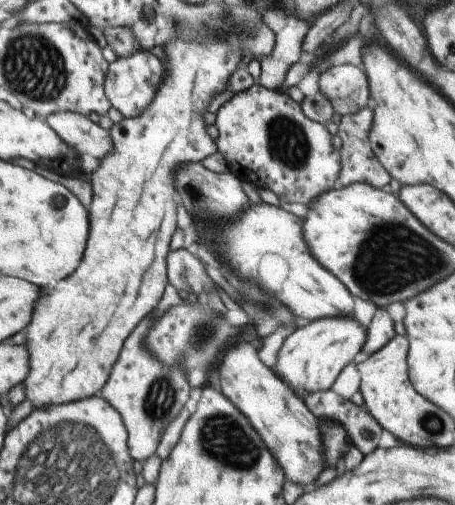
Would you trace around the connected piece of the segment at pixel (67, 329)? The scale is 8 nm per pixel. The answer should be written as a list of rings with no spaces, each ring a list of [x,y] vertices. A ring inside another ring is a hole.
[[[223,35],[212,42],[185,41],[175,38],[166,44],[162,49],[167,55],[166,78],[164,83],[160,85],[151,104],[137,117],[123,118],[119,122],[114,123],[109,129],[108,134],[112,139],[112,151],[102,160],[99,160],[97,171],[91,172],[90,186],[93,193],[93,201],[89,207],[89,237],[87,237],[87,245],[81,257],[79,267],[65,279],[59,281],[57,287],[43,287],[41,289],[41,301],[37,301],[37,309],[33,309],[33,317],[31,323],[27,325],[27,351],[29,351],[29,375],[25,377],[23,385],[25,385],[25,397],[32,403],[33,408],[40,408],[49,404],[62,404],[70,401],[77,401],[89,396],[95,396],[99,393],[102,385],[106,382],[110,374],[112,365],[117,359],[118,353],[121,351],[125,338],[136,328],[136,325],[159,303],[163,289],[168,283],[166,276],[166,257],[169,251],[169,239],[175,231],[175,213],[177,213],[176,201],[173,201],[173,168],[181,163],[196,162],[205,159],[207,155],[213,155],[217,151],[215,142],[211,140],[207,129],[203,126],[202,115],[206,111],[209,101],[215,94],[221,93],[224,85],[228,80],[229,74],[239,65],[242,57],[233,50],[228,42],[224,42]]]

